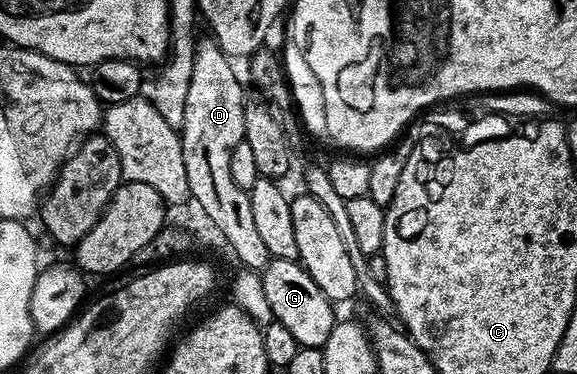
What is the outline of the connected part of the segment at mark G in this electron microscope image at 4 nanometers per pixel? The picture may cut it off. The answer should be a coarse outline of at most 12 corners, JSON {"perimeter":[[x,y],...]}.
{"perimeter":[[297,259],[260,272],[276,322],[324,348],[334,304]]}

